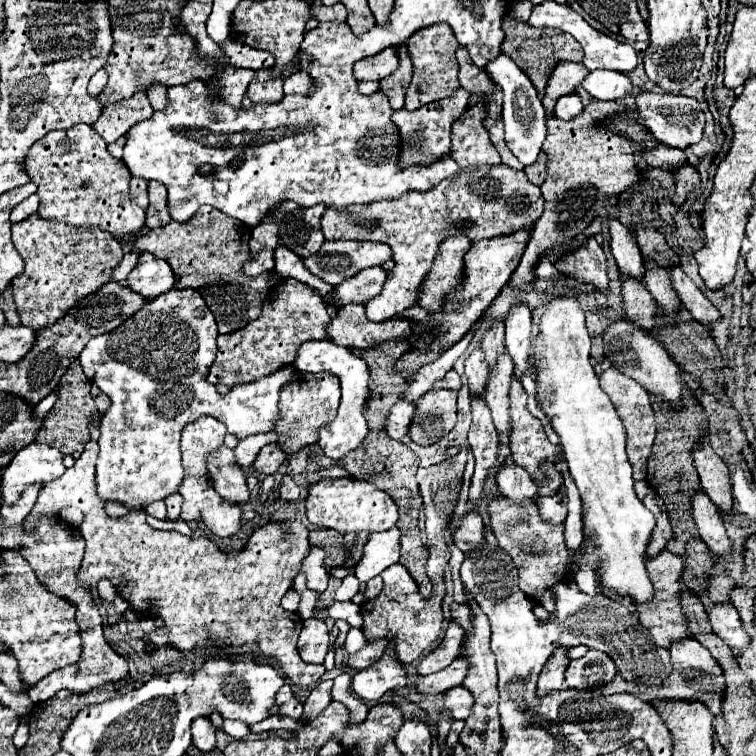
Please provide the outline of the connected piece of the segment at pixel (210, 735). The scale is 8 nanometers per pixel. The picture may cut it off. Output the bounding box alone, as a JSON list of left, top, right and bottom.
[191,717,215,753]

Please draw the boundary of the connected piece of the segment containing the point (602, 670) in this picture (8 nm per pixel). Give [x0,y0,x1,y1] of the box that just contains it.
[565,651,615,689]

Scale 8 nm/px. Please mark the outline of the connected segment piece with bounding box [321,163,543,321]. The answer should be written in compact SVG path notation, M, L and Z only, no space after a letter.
M473 165L459 169L429 191L409 191L399 199L381 199L365 205L327 209L321 217L325 239L363 239L387 243L393 251L395 267L389 271L383 291L365 303L369 321L387 321L395 313L417 303L419 285L433 265L437 247L449 235L463 233L471 241L509 235L521 227L533 227L541 217L541 189L529 183L523 171L499 165Z

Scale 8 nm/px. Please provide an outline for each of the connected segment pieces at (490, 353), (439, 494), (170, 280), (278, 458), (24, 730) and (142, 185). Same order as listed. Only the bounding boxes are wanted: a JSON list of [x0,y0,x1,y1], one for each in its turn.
[[481,321,505,365],[417,447,467,597],[127,253,175,299],[253,443,287,475],[13,718,29,749],[131,177,149,207]]

